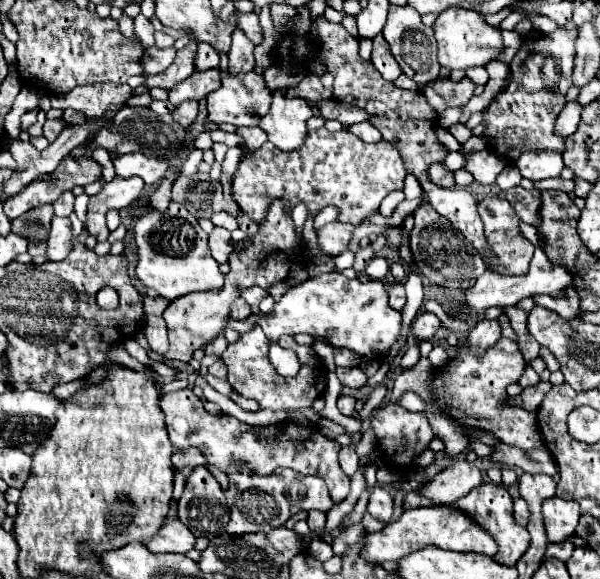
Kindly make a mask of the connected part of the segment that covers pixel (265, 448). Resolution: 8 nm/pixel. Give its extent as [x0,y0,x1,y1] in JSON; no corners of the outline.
[159,388,349,502]

